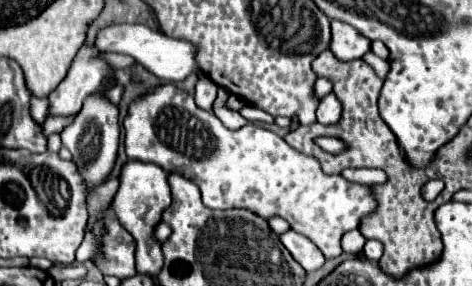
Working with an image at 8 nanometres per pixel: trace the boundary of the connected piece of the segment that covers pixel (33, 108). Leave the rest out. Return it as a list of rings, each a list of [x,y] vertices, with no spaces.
[[[32,98],[32,102],[30,102],[30,116],[38,122],[38,124],[42,124],[44,120],[46,120],[46,98]]]

